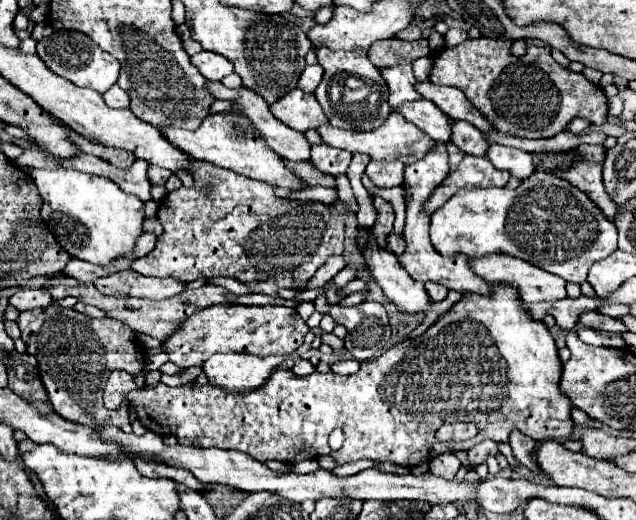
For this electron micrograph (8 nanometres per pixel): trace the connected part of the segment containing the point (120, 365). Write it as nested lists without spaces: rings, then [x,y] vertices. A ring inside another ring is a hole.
[[[58,304],[20,312],[18,326],[22,330],[22,340],[26,342],[26,352],[38,360],[40,380],[56,414],[80,424],[108,422],[118,428],[128,424],[128,404],[108,410],[102,404],[102,390],[112,370],[124,370],[132,376],[138,376],[144,370],[146,356],[130,326],[114,318],[88,318],[86,314]]]

